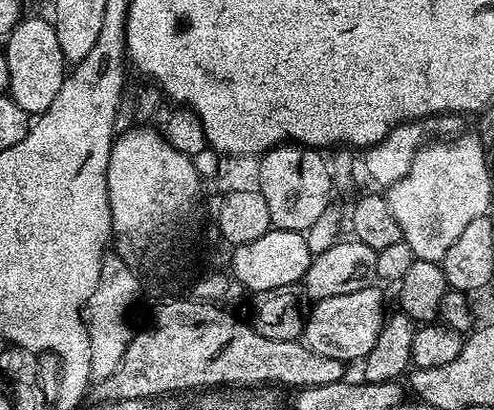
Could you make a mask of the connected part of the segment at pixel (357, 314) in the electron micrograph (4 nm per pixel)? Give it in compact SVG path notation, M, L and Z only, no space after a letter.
M378 287L357 290L353 294L337 294L337 298L314 301L312 310L305 320L305 343L325 358L337 358L344 362L362 361L373 350L377 334L381 334L385 323L383 296Z

